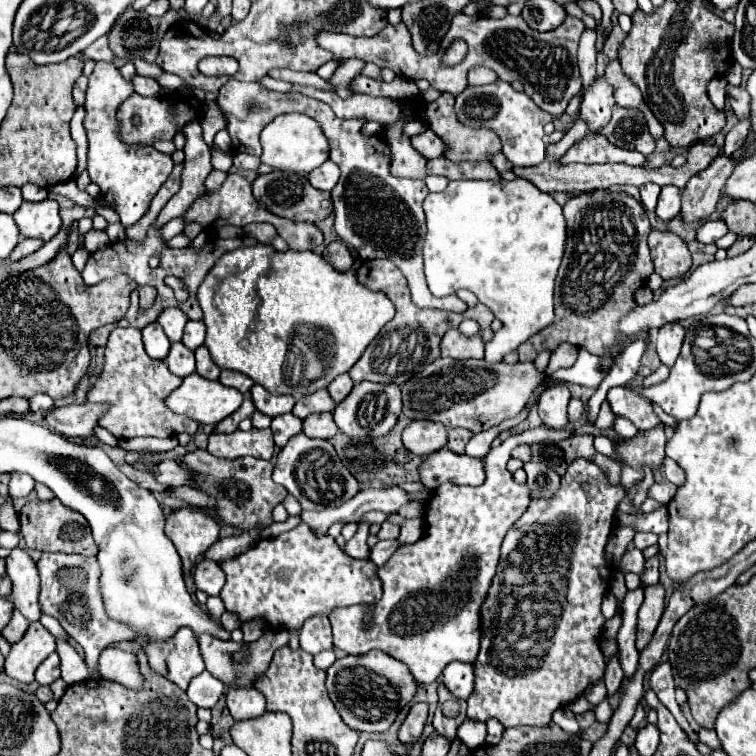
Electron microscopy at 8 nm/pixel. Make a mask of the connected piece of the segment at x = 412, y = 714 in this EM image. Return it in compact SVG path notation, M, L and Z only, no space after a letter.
M415 703L399 729L399 741L415 743L421 737L425 723L427 723L427 703Z

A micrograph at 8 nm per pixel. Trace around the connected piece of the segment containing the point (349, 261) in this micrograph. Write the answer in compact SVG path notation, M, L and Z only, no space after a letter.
M341 241L329 243L329 245L325 247L325 251L323 251L323 259L329 261L329 263L331 263L337 271L341 271L341 273L351 271L351 267L353 267L353 257L351 257L349 249L345 247L345 243L341 243Z

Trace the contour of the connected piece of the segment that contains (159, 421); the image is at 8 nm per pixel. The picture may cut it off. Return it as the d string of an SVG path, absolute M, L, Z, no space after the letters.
M115 327L105 347L105 367L101 379L87 393L87 401L109 403L113 409L101 417L101 427L117 439L133 437L173 437L179 433L195 435L199 423L183 415L175 415L163 405L163 399L181 385L181 379L171 375L163 361L151 359L141 341L141 331L135 327Z

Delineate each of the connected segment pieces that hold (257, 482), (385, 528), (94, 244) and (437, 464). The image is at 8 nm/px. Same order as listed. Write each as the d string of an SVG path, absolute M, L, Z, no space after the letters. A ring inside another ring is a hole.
M201 449L191 451L183 457L177 457L175 461L193 473L193 479L199 491L211 495L217 501L217 507L213 509L213 513L227 527L235 527L241 531L267 527L273 523L273 517L271 517L273 507L287 497L287 489L283 485L273 483L271 479L271 471L273 471L271 461L263 461L255 457L229 461L229 459L219 459L209 451L201 451Z
M385 521L381 525L381 531L377 533L377 539L397 539L399 537L399 531L401 531L399 525L393 525L393 523Z
M93 228L85 233L85 237L83 237L83 247L85 247L89 253L95 253L95 251L99 251L109 244L110 240L107 234L104 231Z
M439 449L431 455L427 455L419 467L421 483L437 489L441 483L457 483L457 485L481 485L485 481L485 471L483 471L483 459L481 457L469 457L469 455L455 455L449 449Z

